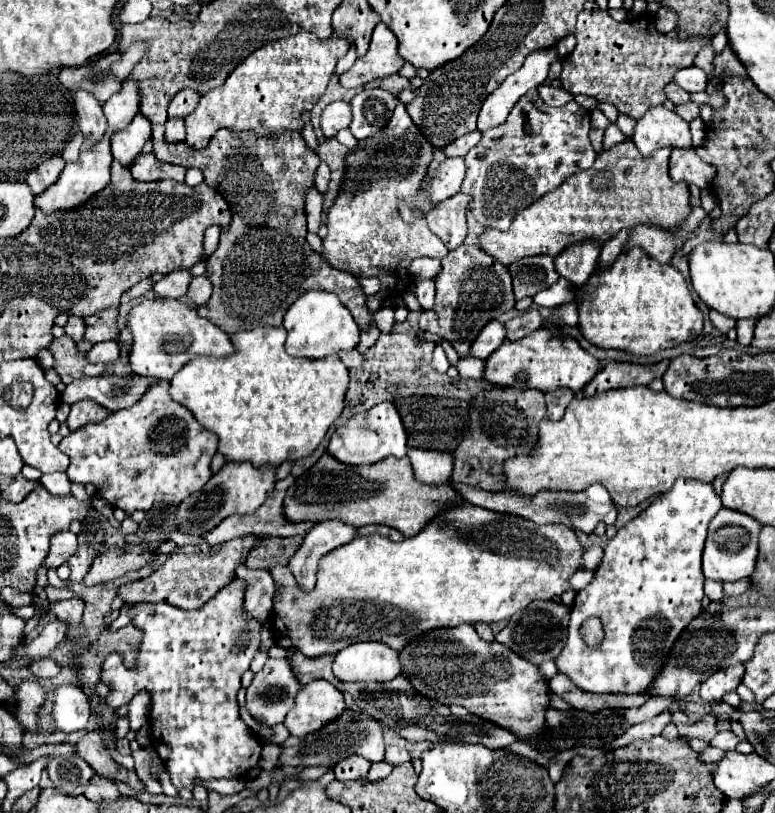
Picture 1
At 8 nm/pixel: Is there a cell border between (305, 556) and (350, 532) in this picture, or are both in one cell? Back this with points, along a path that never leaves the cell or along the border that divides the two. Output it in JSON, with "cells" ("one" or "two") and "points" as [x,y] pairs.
{"cells":"one","points":[[306,549],[325,529]]}

